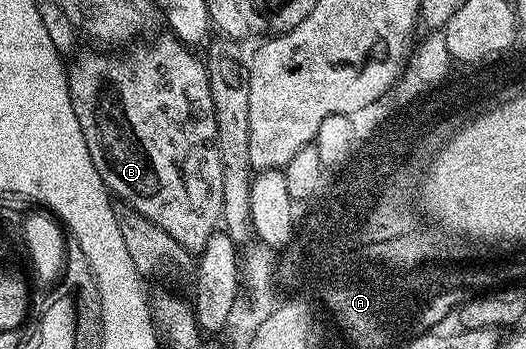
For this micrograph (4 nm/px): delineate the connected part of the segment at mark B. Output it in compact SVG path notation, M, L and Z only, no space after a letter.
M174 36L159 38L152 46L147 46L144 50L135 50L132 54L125 55L124 58L114 58L111 55L114 53L100 52L98 49L91 48L88 54L79 52L74 55L75 63L67 66L67 83L69 84L69 96L73 100L73 112L77 112L77 124L81 124L85 144L89 144L89 156L93 156L93 164L101 180L107 185L107 189L120 203L146 216L150 222L157 224L157 228L169 232L169 236L173 236L177 244L181 244L186 250L198 252L207 243L209 236L216 233L220 225L223 213L223 193L221 192L221 156L215 143L217 120L213 112L213 96L209 88L204 59L197 58L194 52L196 51L190 45L184 45Z

